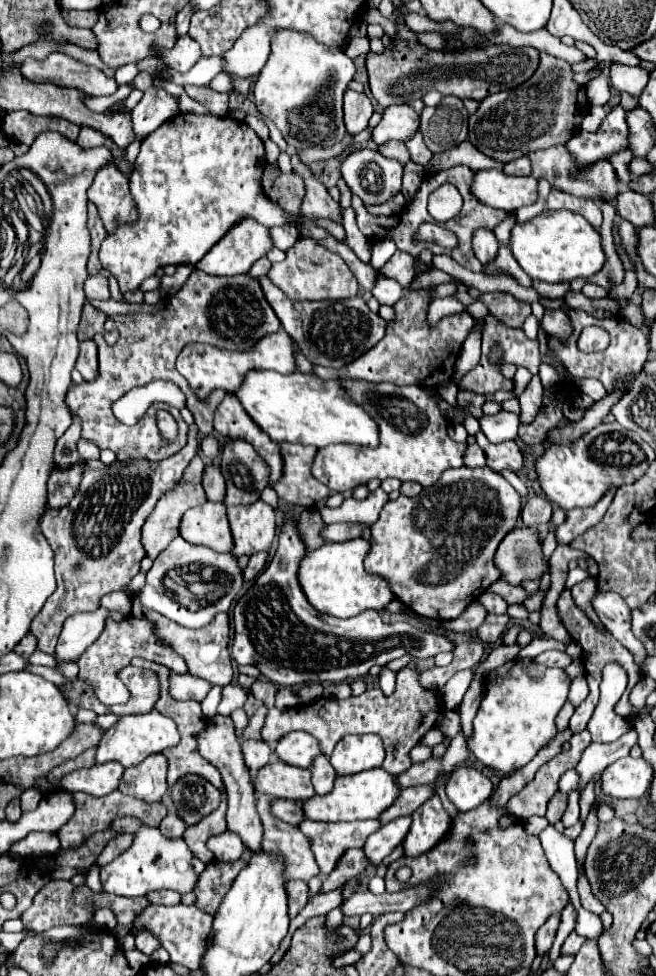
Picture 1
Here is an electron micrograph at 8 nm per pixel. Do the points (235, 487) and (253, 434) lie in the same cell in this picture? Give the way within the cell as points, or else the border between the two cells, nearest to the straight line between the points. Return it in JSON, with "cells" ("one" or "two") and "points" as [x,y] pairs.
{"cells":"two","points":[[233,440],[235,438],[242,438],[248,441],[250,445],[254,446],[259,456],[270,466],[269,486]]}

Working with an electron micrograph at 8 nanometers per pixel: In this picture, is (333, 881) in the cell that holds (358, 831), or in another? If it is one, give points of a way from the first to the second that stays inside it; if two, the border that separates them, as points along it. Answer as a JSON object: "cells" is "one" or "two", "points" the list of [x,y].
{"cells":"two","points":[[324,877],[337,868],[338,861],[341,860],[341,856],[348,849],[362,848]]}

